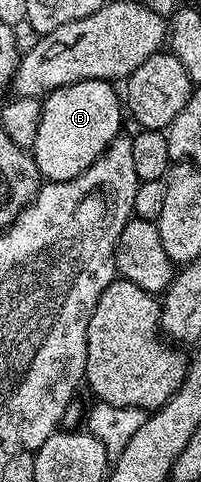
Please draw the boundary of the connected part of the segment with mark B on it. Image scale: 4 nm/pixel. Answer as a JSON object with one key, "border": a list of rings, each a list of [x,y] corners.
{"border":[[[81,80],[51,91],[42,99],[33,157],[40,175],[47,182],[73,180],[107,151],[107,145],[120,137],[119,125],[125,118],[121,94],[105,80]]]}

